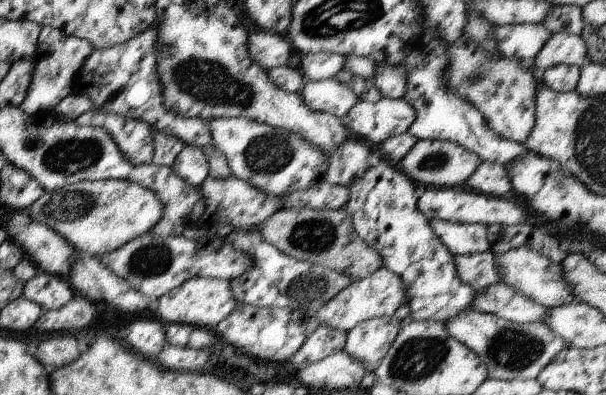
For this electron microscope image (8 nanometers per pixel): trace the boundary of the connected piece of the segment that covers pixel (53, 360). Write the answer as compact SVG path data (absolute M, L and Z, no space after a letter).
M60 336L50 338L38 344L34 358L40 362L40 366L44 368L46 374L50 374L54 368L72 362L78 356L76 350L76 342L72 336Z

